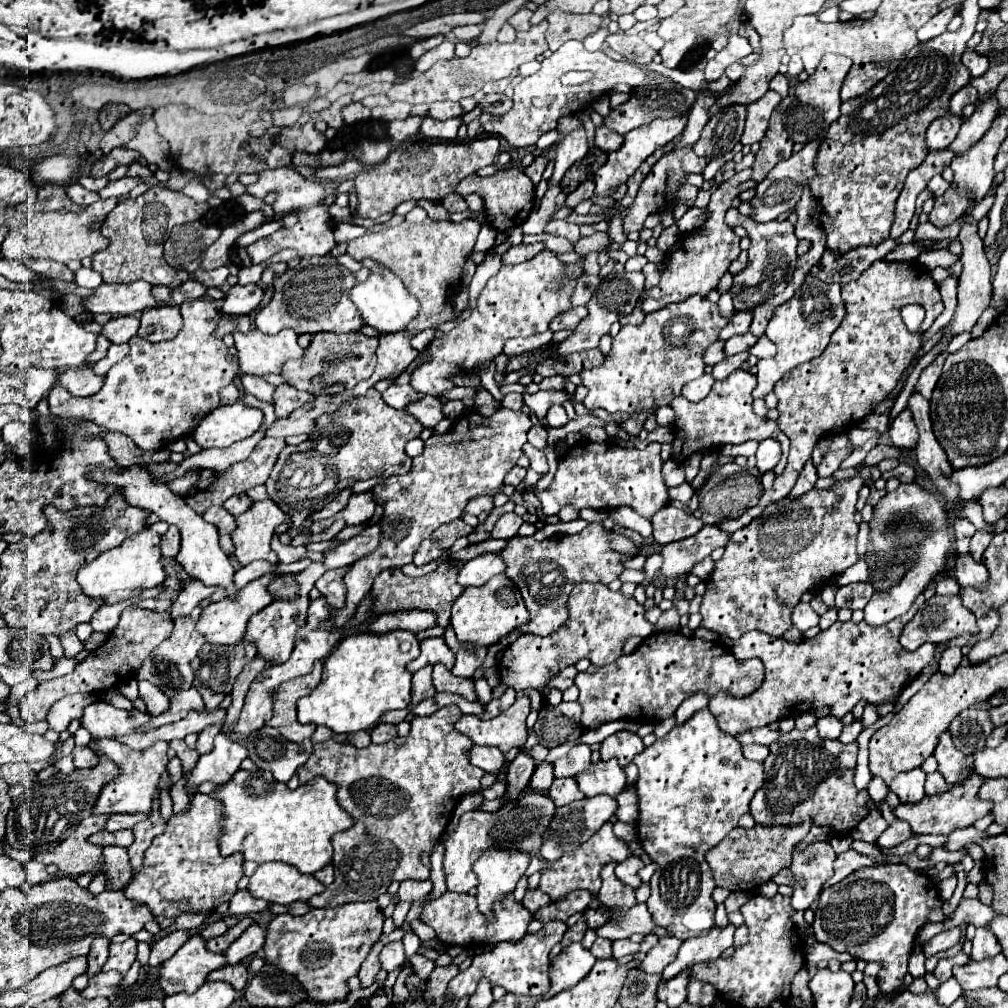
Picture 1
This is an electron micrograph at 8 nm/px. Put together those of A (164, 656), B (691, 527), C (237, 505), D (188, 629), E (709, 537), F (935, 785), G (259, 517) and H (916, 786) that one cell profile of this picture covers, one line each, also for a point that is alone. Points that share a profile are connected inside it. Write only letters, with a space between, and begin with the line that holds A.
A D
B
C
E
F
G
H

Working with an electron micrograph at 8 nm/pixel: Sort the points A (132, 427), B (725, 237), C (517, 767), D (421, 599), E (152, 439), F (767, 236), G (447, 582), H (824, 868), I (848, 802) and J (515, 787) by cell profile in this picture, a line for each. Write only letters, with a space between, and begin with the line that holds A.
A E
B
C J
D G
F
H
I

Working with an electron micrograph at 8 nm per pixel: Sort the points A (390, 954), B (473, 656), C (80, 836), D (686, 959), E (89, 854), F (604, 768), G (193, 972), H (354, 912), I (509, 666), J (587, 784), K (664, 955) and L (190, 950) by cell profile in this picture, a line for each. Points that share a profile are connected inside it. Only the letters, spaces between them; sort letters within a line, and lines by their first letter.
A
B
C E
D
F J
G L
H
I
K

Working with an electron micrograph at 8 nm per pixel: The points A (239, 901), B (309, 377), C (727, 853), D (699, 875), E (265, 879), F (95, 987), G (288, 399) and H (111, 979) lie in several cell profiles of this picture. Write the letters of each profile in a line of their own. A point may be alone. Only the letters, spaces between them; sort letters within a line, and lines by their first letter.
A
B
C
D
E
F H
G

